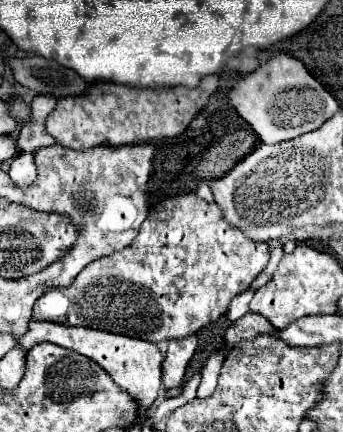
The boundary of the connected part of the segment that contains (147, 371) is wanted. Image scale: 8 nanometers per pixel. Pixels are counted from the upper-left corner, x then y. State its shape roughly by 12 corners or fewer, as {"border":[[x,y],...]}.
{"border":[[30,321],[42,341],[102,365],[146,411],[160,389],[156,343],[100,329]]}

